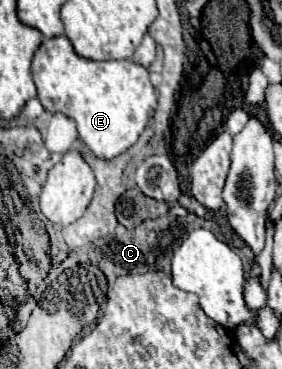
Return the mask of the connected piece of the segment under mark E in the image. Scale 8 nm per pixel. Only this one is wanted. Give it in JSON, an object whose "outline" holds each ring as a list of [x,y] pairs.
{"outline":[[[66,36],[42,42],[32,60],[32,76],[42,106],[52,114],[62,112],[72,118],[80,140],[102,160],[112,160],[134,146],[158,106],[156,90],[144,66],[130,60],[94,62],[80,58]]]}

